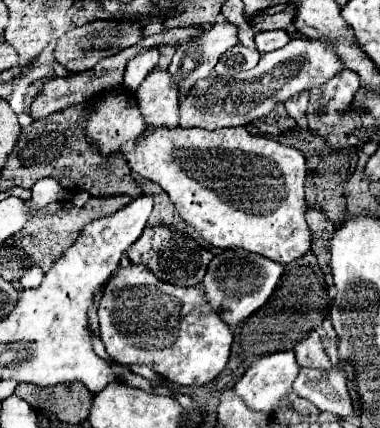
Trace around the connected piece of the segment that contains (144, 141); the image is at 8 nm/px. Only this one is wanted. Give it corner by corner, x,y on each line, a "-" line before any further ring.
118,86
118,88
108,88
108,92
102,92
96,100
90,102
88,106
90,114
88,114
88,120
84,122
84,134
86,138
90,138
98,152
104,154
104,156
110,156
110,154
116,154
116,152
122,152
128,166
132,168
132,172
140,174
142,178
158,184
162,190
166,190
166,194
170,196
170,200
174,202
178,214
190,224
194,226
204,240
208,240
212,246
218,246
218,248
226,248
226,250
236,250
236,248
242,248
246,252
254,252
254,254
260,254
260,256
266,256
278,264
290,264
292,260
298,260
302,258
308,250
310,250
310,244
312,244
312,232
306,224
306,200
304,200
304,176
306,176
306,166
304,166
304,156
296,150
296,148
290,148
290,146
284,146
276,140
270,140
270,138
264,138
264,136
254,136
250,134
246,128
222,128
222,130
214,130
214,132
208,132
208,130
202,130
202,128
172,128
168,130
166,126
164,128
156,128
154,132
148,132
148,126
144,124
142,120
142,114
140,114
140,108
138,108
138,102
136,98
128,98
128,92

